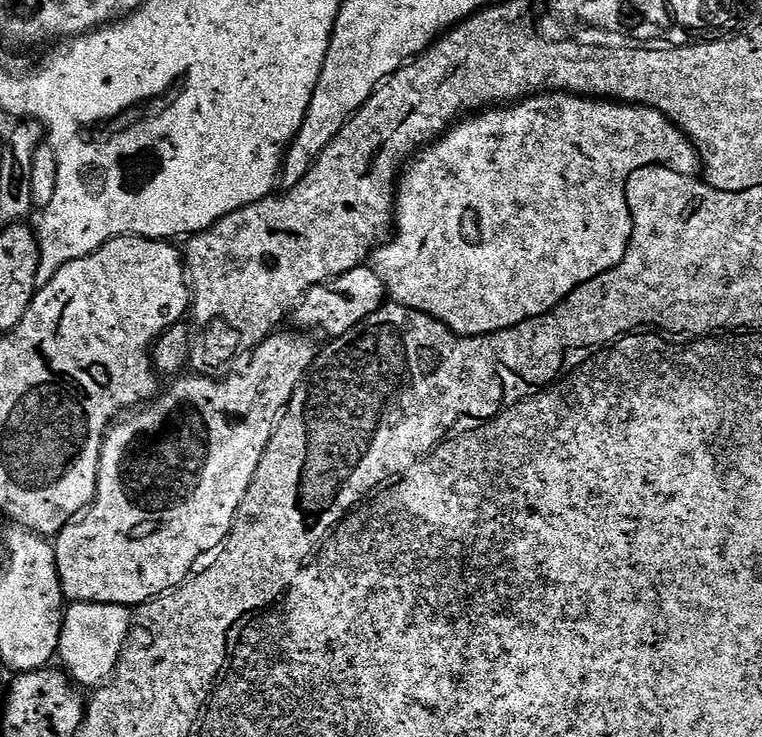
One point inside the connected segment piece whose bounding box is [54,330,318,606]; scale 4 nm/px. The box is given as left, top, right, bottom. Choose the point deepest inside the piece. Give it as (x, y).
(169, 487)

